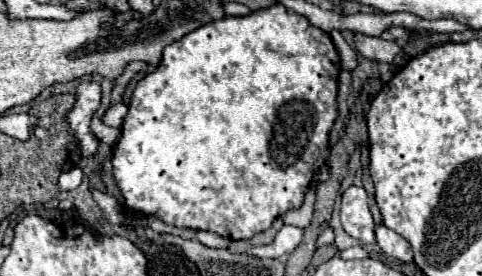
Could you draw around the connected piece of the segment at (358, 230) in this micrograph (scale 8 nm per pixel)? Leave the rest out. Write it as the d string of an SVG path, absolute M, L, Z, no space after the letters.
M350 187L342 195L342 207L340 207L340 219L344 231L362 241L364 245L376 243L374 239L374 221L372 213L366 203L366 191L362 187Z

